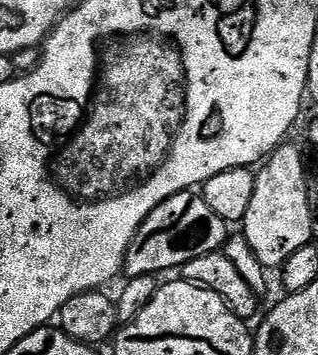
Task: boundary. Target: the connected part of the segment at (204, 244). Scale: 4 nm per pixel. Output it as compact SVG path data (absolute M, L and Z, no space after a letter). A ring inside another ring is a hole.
M193 190L181 191L164 201L140 225L136 237L126 252L125 274L135 279L141 275L157 276L158 271L182 268L196 257L221 252L226 243L228 225Z

